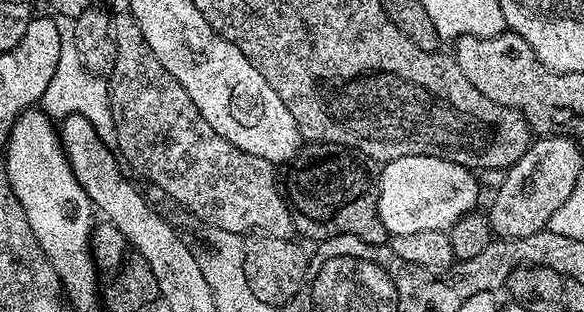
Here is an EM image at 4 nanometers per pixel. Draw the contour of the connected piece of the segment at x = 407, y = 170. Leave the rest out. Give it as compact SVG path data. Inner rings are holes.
M405 156L385 161L377 173L378 217L390 236L419 230L449 230L478 204L478 180L471 169L439 156Z

